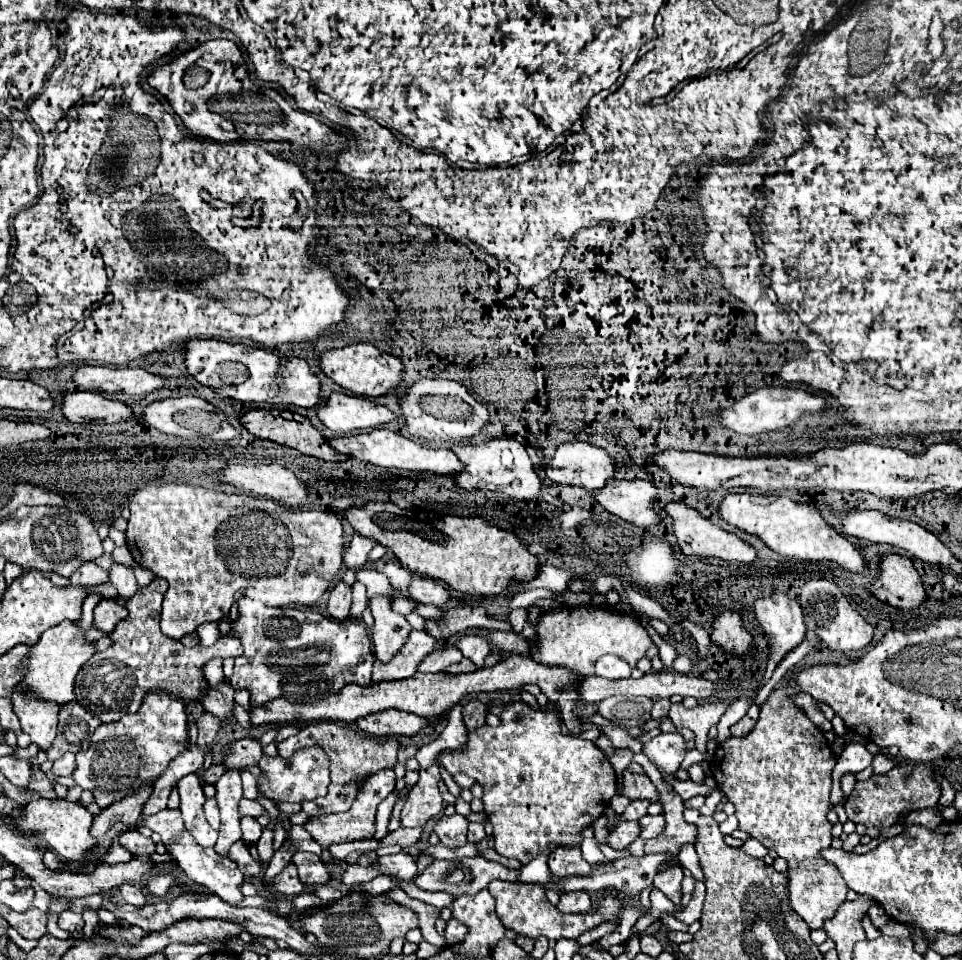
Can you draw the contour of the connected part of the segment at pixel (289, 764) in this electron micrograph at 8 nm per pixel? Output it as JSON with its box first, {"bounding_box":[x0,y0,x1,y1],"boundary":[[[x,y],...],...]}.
{"bounding_box":[256,746,330,804],"boundary":[[[318,746],[300,748],[290,758],[282,756],[262,756],[262,760],[256,764],[262,770],[262,776],[258,778],[258,792],[266,798],[270,798],[274,804],[280,802],[304,802],[314,800],[318,796],[326,796],[328,784],[330,784],[330,760],[326,752]]]}

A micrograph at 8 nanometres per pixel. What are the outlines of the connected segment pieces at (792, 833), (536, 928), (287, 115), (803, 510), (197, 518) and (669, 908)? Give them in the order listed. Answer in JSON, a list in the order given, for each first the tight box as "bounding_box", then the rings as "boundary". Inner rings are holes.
[{"bounding_box":[710,686,848,930],"boundary":[[[796,686],[772,690],[754,730],[744,738],[720,742],[710,766],[718,788],[736,806],[740,830],[788,860],[790,904],[810,930],[818,930],[846,902],[848,886],[838,868],[820,856],[832,842],[826,814],[832,810],[830,786],[836,758],[818,726],[794,704],[796,694]]]},{"bounding_box":[490,880,620,940],"boundary":[[[494,880],[490,884],[490,894],[496,898],[496,912],[502,920],[502,924],[516,934],[530,936],[530,938],[540,938],[546,936],[548,940],[558,940],[558,938],[578,938],[580,934],[600,926],[602,922],[618,922],[620,920],[620,900],[616,894],[606,894],[600,900],[600,906],[588,914],[562,914],[556,906],[552,906],[546,898],[546,888],[540,884],[510,884],[510,882],[500,882]]]},{"bounding_box":[148,40,346,146],"boundary":[[[210,40],[204,44],[198,44],[196,54],[194,50],[188,50],[180,54],[176,60],[156,68],[148,76],[148,84],[170,102],[174,114],[182,118],[186,130],[190,130],[190,134],[198,140],[214,140],[214,142],[280,140],[280,142],[290,142],[298,146],[346,142],[342,134],[336,134],[326,124],[316,120],[312,114],[294,110],[276,90],[262,90],[248,80],[236,80],[234,70],[242,64],[244,64],[242,52],[232,40]],[[190,64],[196,64],[208,70],[210,78],[202,88],[196,88],[196,90],[184,88],[182,74],[186,66]]]},{"bounding_box":[718,494,868,572],"boundary":[[[728,494],[718,506],[720,518],[724,518],[734,528],[740,528],[758,540],[762,540],[770,550],[798,560],[830,560],[848,572],[868,572],[858,550],[832,526],[824,522],[820,512],[810,504],[798,504],[784,496],[766,494]]]},{"bounding_box":[126,484,344,640],"boundary":[[[150,484],[150,486],[146,486],[146,488],[142,488],[142,490],[138,490],[134,496],[132,496],[132,502],[130,502],[130,522],[128,522],[128,530],[126,530],[126,538],[128,538],[128,550],[130,550],[130,554],[132,554],[132,558],[140,564],[140,566],[144,566],[144,568],[150,568],[158,578],[164,578],[164,580],[168,580],[168,584],[170,584],[170,588],[168,588],[168,592],[166,592],[166,596],[164,596],[164,604],[162,604],[162,620],[160,620],[160,628],[162,628],[162,632],[168,636],[168,638],[172,638],[172,640],[180,640],[180,638],[184,638],[186,634],[192,634],[192,632],[196,632],[196,628],[200,626],[200,624],[204,624],[204,622],[218,622],[220,618],[224,618],[224,616],[228,616],[228,612],[230,612],[230,608],[232,608],[232,604],[234,604],[234,596],[236,594],[246,594],[246,596],[250,596],[250,598],[256,598],[256,600],[262,600],[266,606],[272,606],[272,608],[282,608],[282,606],[314,606],[316,602],[320,602],[322,600],[322,596],[324,596],[324,592],[332,586],[332,580],[334,580],[334,576],[338,574],[338,570],[340,570],[340,566],[342,566],[342,554],[344,554],[344,538],[342,538],[342,524],[340,524],[340,520],[338,520],[338,516],[334,514],[334,512],[300,512],[300,510],[286,510],[286,508],[282,508],[278,502],[272,502],[272,500],[262,500],[262,498],[246,498],[246,504],[242,504],[242,500],[240,500],[240,504],[238,506],[230,506],[230,510],[228,510],[228,494],[224,494],[224,492],[216,492],[216,490],[206,490],[206,488],[198,488],[198,486],[186,486],[186,484],[162,484],[162,486],[158,486],[158,484]]]},{"bounding_box":[632,888,676,936],"boundary":[[[658,888],[652,890],[652,894],[650,894],[650,904],[652,904],[650,910],[648,910],[648,912],[636,922],[636,926],[632,928],[634,936],[640,936],[650,924],[658,922],[662,914],[674,914],[674,912],[676,912],[676,906],[674,906]]]}]

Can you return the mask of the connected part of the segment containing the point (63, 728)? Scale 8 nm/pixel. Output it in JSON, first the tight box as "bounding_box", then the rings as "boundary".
{"bounding_box":[48,702,100,760],"boundary":[[[76,702],[64,704],[60,716],[58,716],[58,736],[54,744],[50,746],[48,760],[58,760],[64,756],[64,752],[80,752],[90,746],[90,738],[94,730],[100,726],[100,718],[86,712]]]}

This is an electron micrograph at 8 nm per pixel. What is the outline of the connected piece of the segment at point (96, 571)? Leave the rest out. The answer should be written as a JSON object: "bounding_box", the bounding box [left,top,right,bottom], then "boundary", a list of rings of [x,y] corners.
{"bounding_box":[70,562,110,586],"boundary":[[[90,562],[90,564],[82,564],[82,568],[78,568],[78,572],[74,572],[74,576],[70,576],[70,582],[72,582],[72,586],[106,584],[106,582],[110,582],[110,574],[108,574],[108,570],[102,570],[100,566]]]}

